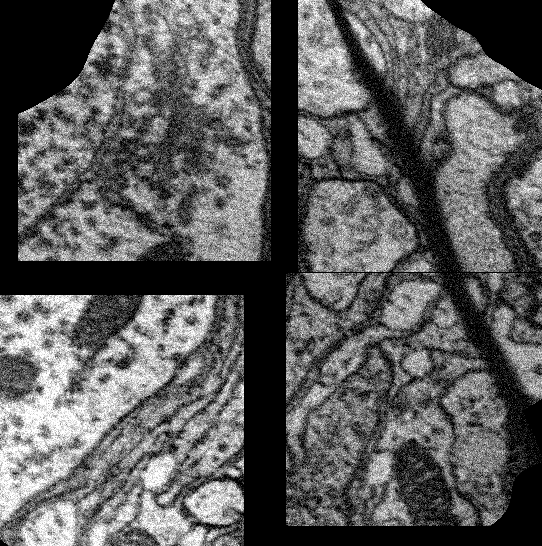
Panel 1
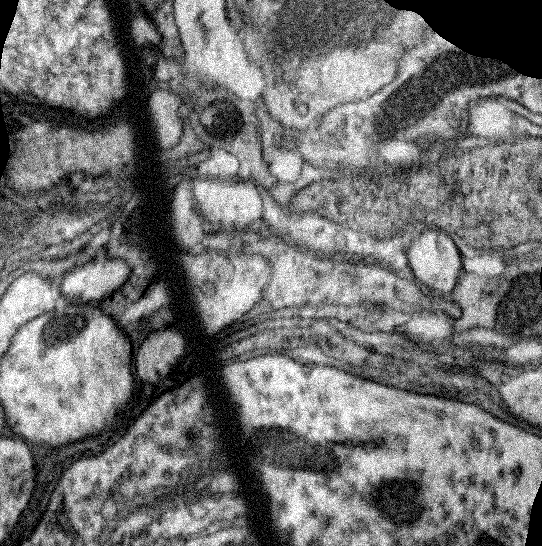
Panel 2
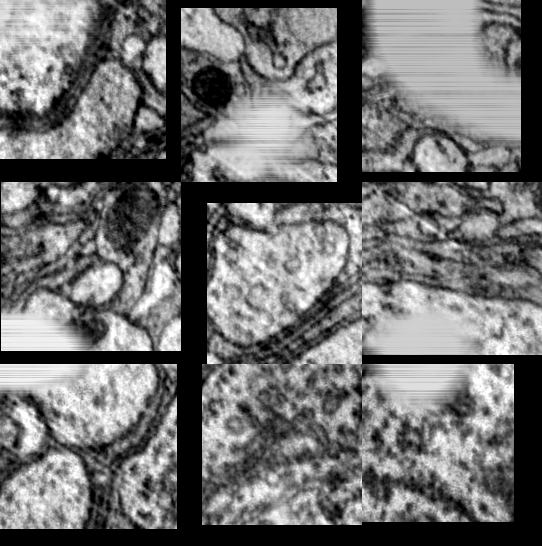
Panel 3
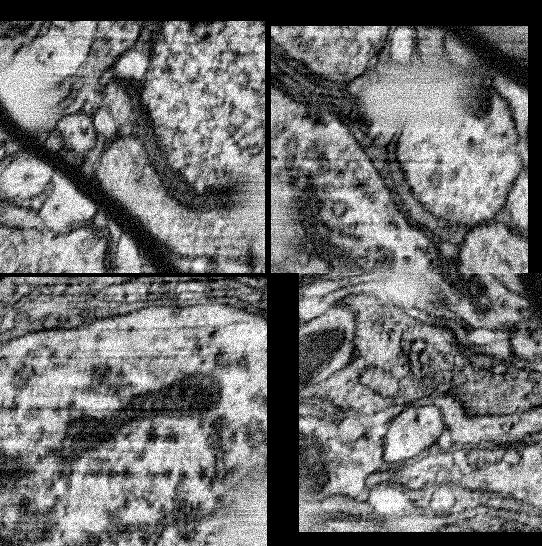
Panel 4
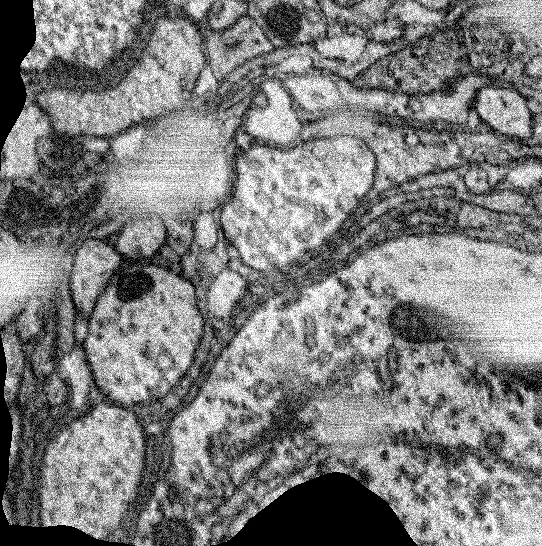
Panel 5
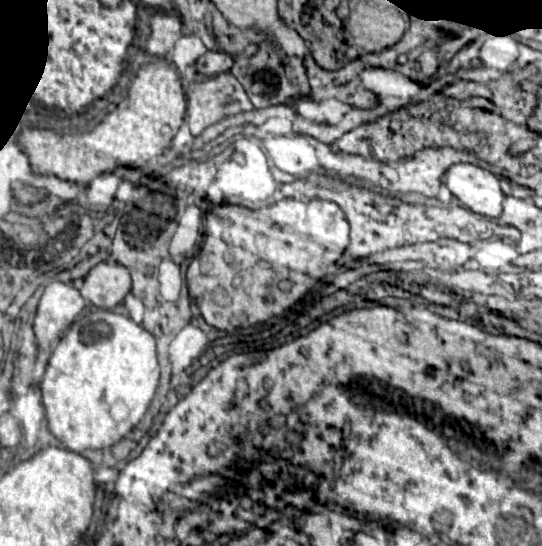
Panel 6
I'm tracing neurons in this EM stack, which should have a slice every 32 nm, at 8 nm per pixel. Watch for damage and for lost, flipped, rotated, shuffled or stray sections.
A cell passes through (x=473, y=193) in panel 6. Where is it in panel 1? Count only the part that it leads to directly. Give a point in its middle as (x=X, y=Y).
(x=221, y=502)

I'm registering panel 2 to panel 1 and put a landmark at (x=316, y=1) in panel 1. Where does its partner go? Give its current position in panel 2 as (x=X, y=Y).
(x=16, y=402)

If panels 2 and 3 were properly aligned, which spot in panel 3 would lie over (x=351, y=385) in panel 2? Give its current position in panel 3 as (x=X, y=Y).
(x=427, y=296)

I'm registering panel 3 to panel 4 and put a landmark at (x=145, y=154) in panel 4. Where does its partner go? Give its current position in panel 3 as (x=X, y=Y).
(x=91, y=72)

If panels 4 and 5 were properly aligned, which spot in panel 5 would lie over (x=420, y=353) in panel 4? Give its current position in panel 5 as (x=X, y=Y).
(x=502, y=37)

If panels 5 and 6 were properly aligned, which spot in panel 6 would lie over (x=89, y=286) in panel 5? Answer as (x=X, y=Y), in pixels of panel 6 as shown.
(x=50, y=330)

